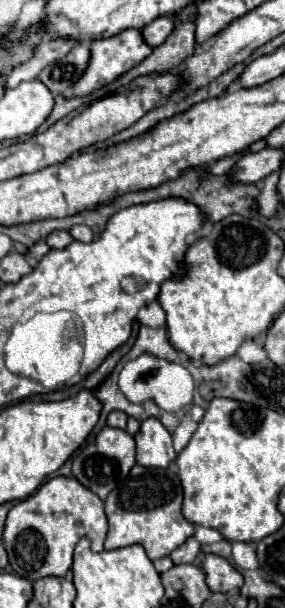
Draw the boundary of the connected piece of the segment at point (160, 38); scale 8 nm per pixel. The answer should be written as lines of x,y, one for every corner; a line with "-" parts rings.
161,16
161,18
153,20
151,24
147,24
147,26
141,30
141,34
143,34
143,40
145,40
151,48
155,48
155,46
159,46
159,44
165,42
165,38
173,32
173,28
175,28
175,22
173,22
169,16

